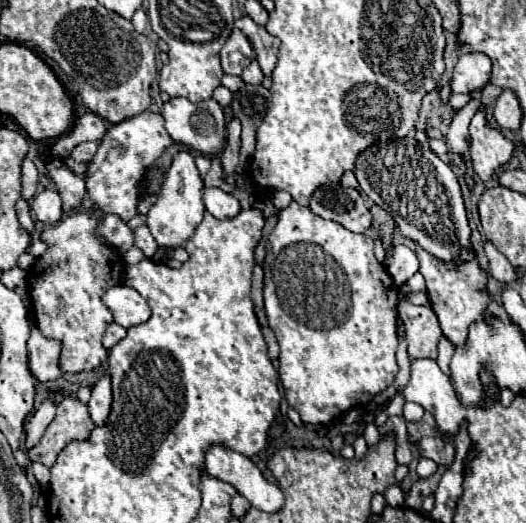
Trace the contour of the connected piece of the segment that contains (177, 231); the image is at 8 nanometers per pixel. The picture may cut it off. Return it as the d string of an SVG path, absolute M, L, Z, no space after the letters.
M180 150L172 160L172 166L162 182L160 192L156 194L158 196L156 204L150 208L150 212L146 216L146 224L148 224L154 240L158 242L158 246L178 248L178 246L186 244L186 240L192 236L194 228L202 222L202 214L204 214L202 190L204 190L204 182L196 168L194 156L186 150Z

